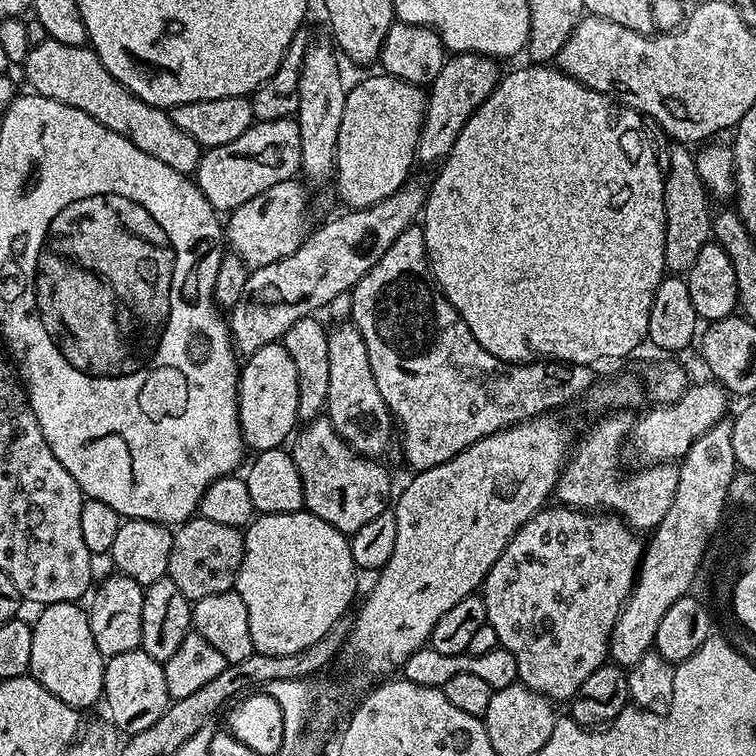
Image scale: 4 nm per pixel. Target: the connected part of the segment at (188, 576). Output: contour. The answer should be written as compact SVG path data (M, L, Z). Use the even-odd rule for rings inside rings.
M197 514L172 532L168 576L189 602L195 602L210 598L210 594L233 591L243 557L244 532L241 529L210 522L210 518Z

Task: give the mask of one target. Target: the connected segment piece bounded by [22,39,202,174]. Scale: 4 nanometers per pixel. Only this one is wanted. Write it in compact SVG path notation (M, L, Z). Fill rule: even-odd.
M47 39L40 45L32 46L24 59L22 71L32 87L29 89L35 95L74 106L74 110L82 110L90 114L90 118L102 122L102 126L114 130L114 134L130 138L138 150L146 150L146 154L158 158L158 162L166 162L166 166L185 174L195 173L202 155L200 144L194 142L190 134L178 130L165 109L142 102L142 98L126 90L126 86L116 81L114 74L102 66L98 54L91 47L66 46L62 42Z

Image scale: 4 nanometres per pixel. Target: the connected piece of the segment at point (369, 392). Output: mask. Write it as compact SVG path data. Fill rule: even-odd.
M340 322L335 327L328 333L330 390L326 418L358 455L383 457L392 436L394 440L394 417L382 394L378 394L378 382L374 382L374 370L370 370L370 354L366 354L366 342L362 342L362 334L351 322Z

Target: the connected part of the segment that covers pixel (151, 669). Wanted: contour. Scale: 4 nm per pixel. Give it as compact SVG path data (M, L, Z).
M143 650L107 657L102 700L105 705L108 703L107 715L121 733L141 732L149 726L154 726L154 722L162 718L170 703L163 663L150 658L150 654Z

